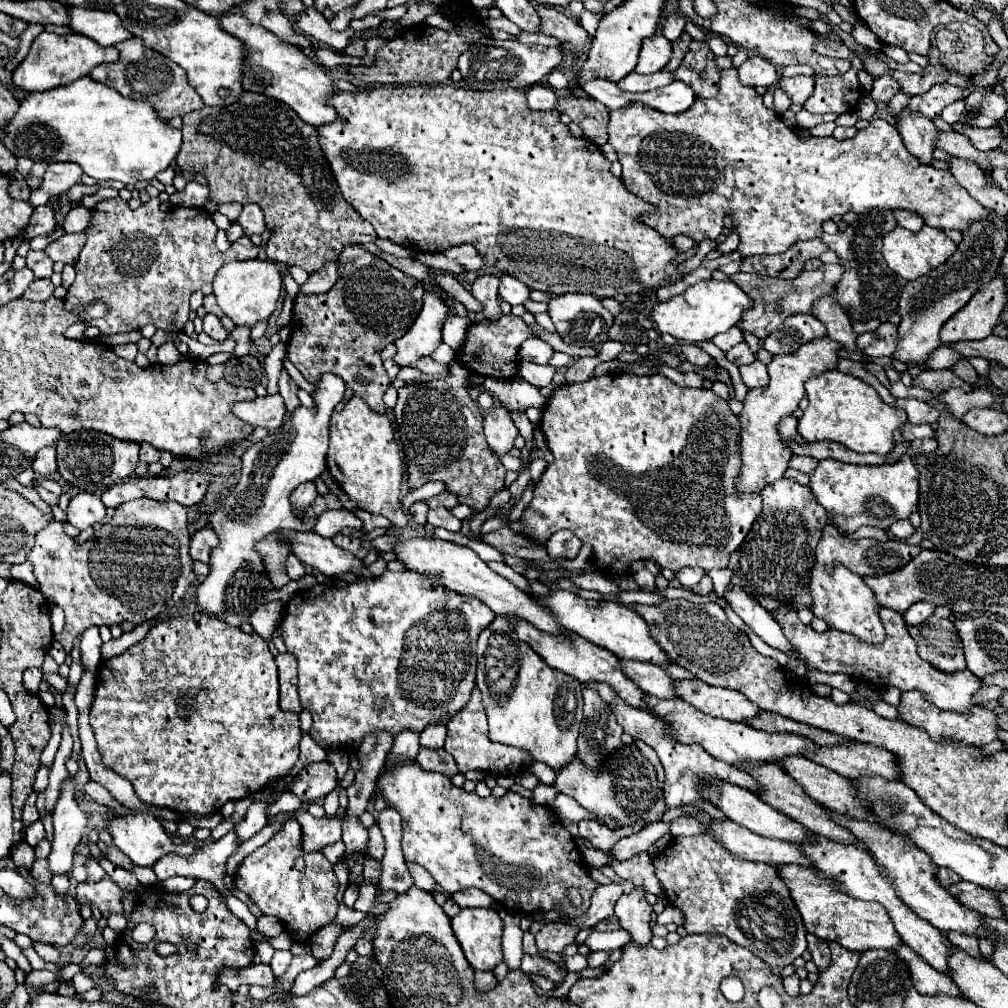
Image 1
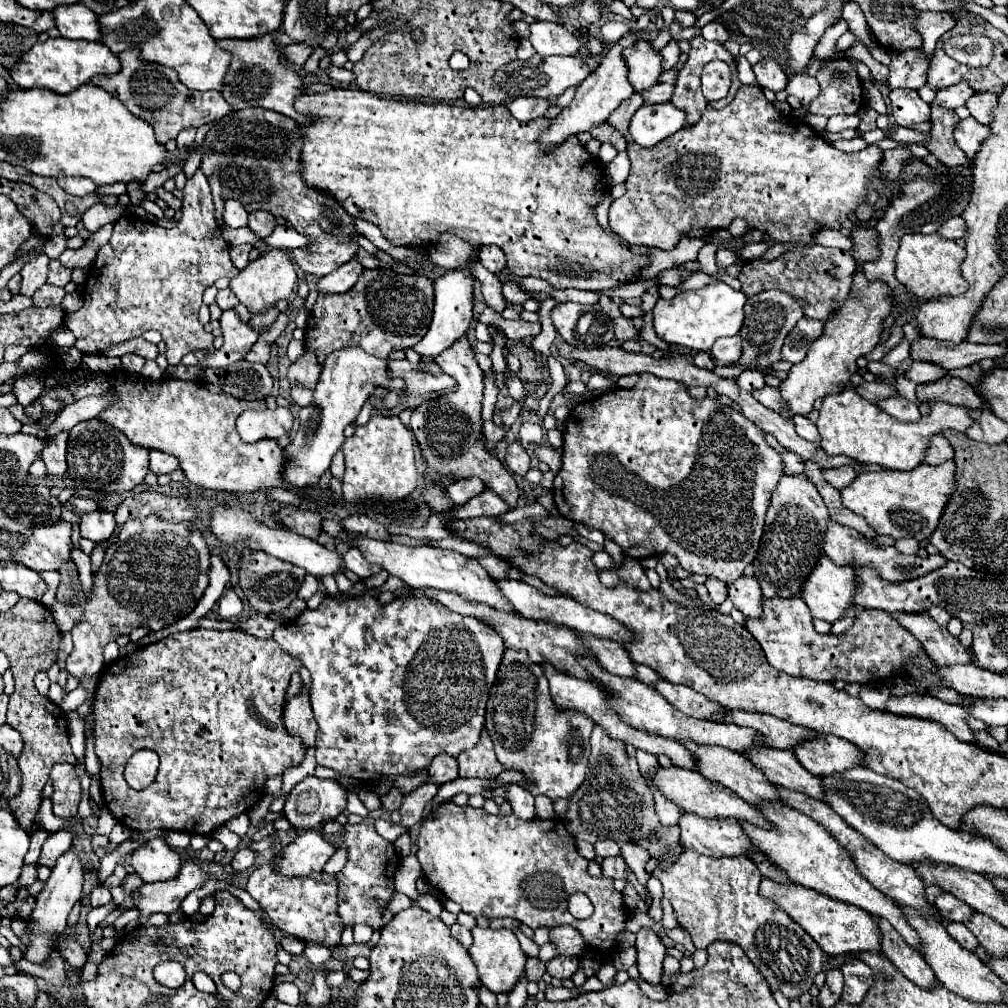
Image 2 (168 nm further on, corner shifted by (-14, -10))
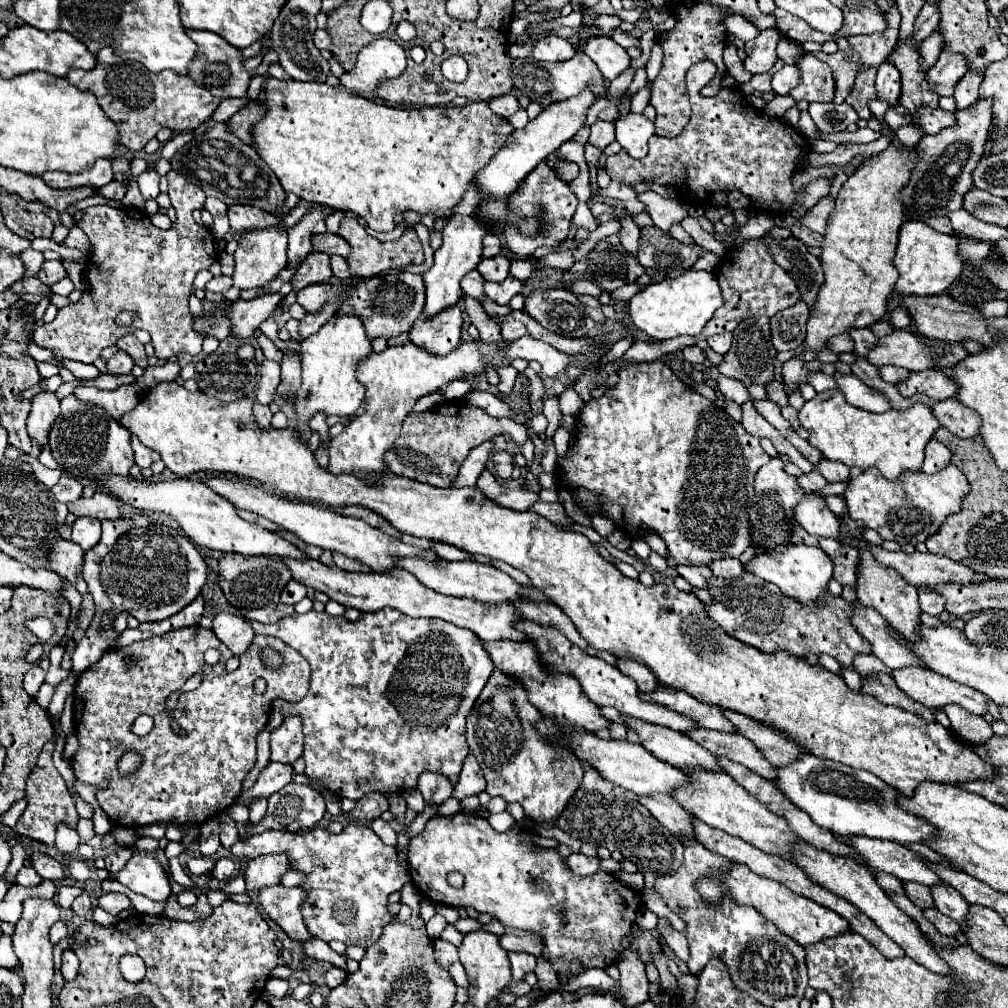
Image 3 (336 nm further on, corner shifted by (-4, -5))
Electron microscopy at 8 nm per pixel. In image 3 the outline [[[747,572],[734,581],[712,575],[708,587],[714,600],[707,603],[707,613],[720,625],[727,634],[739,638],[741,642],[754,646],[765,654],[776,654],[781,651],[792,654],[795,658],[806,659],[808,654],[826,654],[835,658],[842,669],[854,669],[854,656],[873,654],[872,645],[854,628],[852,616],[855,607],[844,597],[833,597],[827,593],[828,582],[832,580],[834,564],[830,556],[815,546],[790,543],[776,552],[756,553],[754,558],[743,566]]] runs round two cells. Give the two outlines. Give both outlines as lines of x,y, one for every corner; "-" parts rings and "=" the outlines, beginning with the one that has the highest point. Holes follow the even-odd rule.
793,542
785,548
777,548
776,552
756,553
743,568
758,578
775,584
784,596
807,607
817,605
825,597
828,582
832,580
834,572
834,564
830,556
825,554
821,548
796,545
=
748,571
742,577
734,581
725,581
723,578
712,575
709,580
709,592
714,596
714,600
707,603
707,613
710,618
720,625
727,634
733,638
739,638
741,642
754,646
760,652
765,654
776,654
781,651
792,654
795,658
806,659
808,654
826,654
835,658
840,663
842,669
854,669
854,656
858,654
873,654
872,645
866,641
866,638
854,628
852,616
855,607
852,602
847,601
844,597
833,597
825,593
825,597
817,605
804,606
782,594
778,586
758,578
755,574

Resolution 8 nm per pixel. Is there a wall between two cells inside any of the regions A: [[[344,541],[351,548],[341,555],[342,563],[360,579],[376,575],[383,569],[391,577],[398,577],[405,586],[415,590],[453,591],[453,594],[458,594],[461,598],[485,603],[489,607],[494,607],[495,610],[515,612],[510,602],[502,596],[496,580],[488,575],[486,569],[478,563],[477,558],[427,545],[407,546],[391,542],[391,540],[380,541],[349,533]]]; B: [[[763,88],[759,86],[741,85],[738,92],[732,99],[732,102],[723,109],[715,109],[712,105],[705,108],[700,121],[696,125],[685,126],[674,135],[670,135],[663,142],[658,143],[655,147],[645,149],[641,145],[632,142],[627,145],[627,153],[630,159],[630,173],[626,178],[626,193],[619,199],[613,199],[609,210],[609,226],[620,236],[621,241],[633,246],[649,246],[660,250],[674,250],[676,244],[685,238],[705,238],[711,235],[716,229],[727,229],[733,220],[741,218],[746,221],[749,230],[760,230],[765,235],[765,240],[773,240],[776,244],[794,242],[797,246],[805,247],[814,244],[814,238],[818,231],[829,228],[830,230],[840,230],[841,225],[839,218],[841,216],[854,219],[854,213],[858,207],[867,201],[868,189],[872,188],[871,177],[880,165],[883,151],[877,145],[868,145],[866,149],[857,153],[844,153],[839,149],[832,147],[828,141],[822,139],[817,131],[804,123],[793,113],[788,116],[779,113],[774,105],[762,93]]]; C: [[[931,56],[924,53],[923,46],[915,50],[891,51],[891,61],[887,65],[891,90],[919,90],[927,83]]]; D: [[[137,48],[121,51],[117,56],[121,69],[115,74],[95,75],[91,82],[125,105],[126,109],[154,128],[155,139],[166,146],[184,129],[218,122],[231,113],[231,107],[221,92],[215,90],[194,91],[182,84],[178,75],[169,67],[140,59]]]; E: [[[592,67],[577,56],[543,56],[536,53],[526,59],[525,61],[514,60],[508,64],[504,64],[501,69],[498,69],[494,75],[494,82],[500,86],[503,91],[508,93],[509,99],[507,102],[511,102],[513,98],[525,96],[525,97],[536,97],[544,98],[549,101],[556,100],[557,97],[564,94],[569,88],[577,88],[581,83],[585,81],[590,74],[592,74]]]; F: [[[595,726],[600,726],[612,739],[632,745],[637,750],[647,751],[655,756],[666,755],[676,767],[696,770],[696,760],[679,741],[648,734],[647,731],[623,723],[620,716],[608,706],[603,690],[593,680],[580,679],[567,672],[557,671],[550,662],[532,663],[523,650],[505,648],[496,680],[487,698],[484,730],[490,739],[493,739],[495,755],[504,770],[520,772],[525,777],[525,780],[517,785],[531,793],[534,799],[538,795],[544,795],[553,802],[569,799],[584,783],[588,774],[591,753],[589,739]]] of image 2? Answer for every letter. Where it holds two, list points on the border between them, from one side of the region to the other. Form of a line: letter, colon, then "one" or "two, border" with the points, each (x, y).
A: two, border (351, 547), (356, 547), (369, 562), (377, 564), (381, 568)
B: one
C: one
D: one
E: one
F: two, border (539, 664), (547, 680), (553, 704), (559, 709), (575, 710), (585, 714), (594, 726)

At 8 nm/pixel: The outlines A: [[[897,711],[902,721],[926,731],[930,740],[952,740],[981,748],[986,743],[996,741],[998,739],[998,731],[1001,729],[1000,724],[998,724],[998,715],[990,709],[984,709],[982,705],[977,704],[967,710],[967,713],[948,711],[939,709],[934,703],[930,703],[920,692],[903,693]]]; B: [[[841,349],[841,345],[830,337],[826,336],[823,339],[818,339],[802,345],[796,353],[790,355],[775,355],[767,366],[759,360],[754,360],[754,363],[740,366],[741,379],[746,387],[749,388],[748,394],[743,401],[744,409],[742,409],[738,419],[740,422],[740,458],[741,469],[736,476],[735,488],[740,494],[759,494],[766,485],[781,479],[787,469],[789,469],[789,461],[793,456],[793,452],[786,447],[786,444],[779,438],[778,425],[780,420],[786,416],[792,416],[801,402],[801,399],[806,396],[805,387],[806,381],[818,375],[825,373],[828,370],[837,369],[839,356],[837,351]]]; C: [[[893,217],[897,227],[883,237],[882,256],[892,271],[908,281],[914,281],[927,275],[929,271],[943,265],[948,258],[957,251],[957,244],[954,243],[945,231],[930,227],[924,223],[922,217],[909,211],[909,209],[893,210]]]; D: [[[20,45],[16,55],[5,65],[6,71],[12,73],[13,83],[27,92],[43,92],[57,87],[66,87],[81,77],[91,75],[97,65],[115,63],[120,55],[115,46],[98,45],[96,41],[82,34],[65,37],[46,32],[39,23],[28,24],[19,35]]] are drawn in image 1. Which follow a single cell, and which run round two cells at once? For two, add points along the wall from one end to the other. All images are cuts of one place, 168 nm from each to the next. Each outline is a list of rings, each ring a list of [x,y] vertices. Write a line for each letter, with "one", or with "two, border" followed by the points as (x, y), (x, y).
A: one
B: two, border (767, 366), (767, 383), (764, 386), (749, 389)
C: two, border (924, 223), (917, 231), (897, 226)
D: two, border (44, 30), (33, 40), (25, 57), (12, 72)

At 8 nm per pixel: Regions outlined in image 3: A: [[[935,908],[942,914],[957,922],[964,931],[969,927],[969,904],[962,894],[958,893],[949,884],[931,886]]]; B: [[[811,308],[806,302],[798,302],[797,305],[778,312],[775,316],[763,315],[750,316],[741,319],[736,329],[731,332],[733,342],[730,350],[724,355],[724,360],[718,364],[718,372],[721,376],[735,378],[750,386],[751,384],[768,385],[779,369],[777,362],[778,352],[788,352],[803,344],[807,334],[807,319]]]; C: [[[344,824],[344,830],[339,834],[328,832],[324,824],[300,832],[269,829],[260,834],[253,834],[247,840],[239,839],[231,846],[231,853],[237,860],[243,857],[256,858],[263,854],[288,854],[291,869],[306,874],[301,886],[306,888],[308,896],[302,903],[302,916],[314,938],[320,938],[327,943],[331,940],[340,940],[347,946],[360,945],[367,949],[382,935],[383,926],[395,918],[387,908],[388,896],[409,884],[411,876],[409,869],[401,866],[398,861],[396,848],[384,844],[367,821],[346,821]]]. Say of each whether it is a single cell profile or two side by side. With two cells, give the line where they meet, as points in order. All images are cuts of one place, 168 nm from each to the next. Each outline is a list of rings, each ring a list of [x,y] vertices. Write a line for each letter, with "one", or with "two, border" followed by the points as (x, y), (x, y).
A: one
B: two, border (770, 317), (770, 340), (773, 347), (778, 351)
C: one

